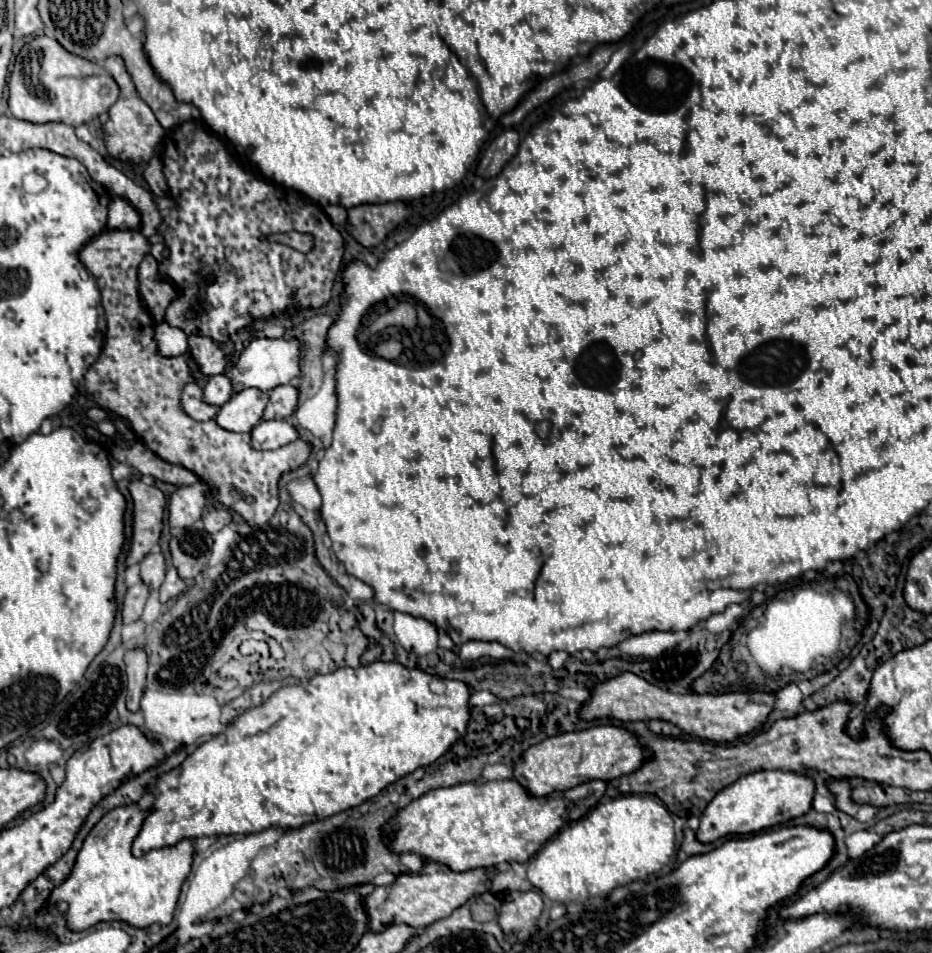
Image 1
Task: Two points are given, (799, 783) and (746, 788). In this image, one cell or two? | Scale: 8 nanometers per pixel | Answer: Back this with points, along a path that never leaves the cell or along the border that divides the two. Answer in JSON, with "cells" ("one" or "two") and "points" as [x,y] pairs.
{"cells":"one","points":[[765,797]]}

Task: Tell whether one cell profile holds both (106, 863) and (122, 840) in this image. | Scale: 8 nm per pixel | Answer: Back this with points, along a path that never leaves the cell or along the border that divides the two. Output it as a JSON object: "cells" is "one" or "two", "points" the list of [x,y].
{"cells":"one","points":[[122,851]]}

